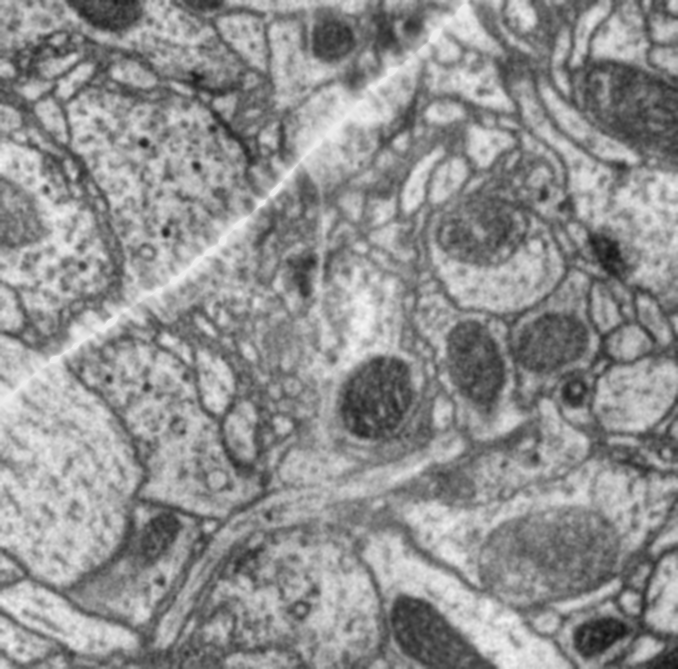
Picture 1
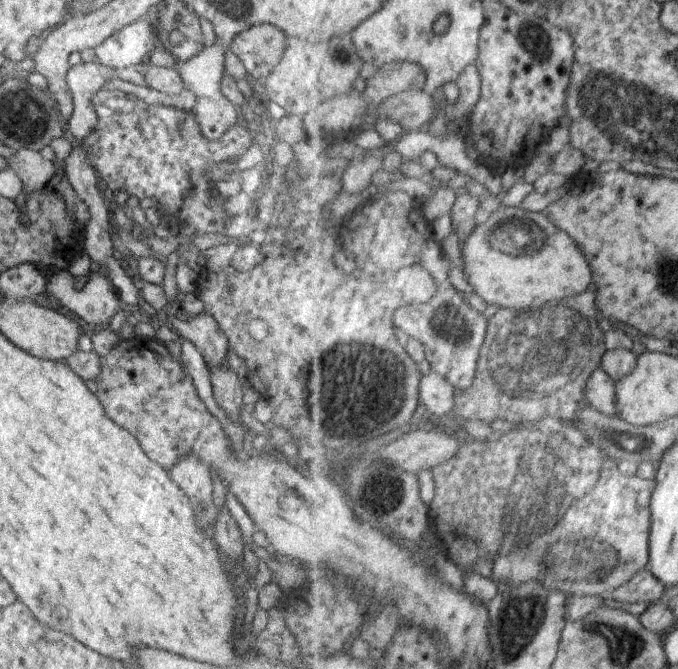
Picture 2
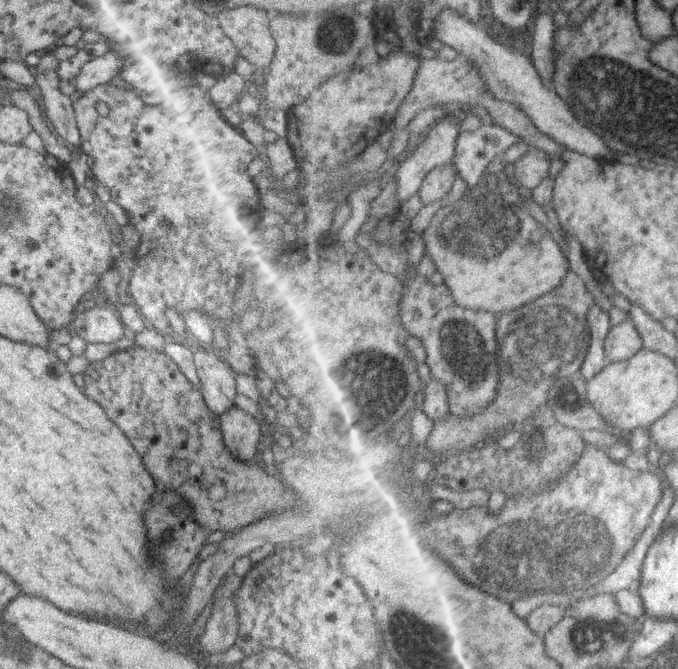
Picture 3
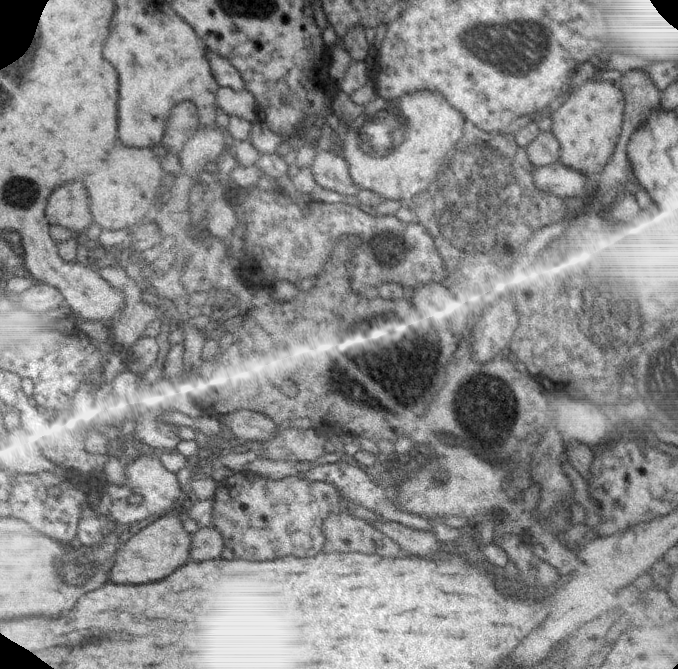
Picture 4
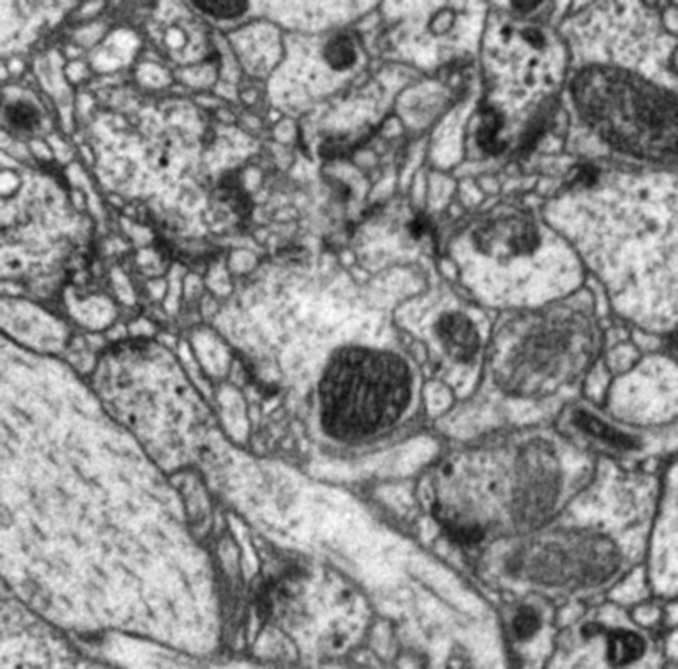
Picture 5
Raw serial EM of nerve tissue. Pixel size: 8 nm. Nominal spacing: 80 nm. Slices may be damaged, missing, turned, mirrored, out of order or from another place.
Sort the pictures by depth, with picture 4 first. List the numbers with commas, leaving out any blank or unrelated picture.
4, 2, 5, 3, 1

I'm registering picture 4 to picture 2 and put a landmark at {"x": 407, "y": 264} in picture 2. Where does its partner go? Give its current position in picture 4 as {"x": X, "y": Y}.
{"x": 324, "y": 239}

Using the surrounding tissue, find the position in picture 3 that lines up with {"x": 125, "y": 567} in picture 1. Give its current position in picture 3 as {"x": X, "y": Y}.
{"x": 123, "y": 578}

